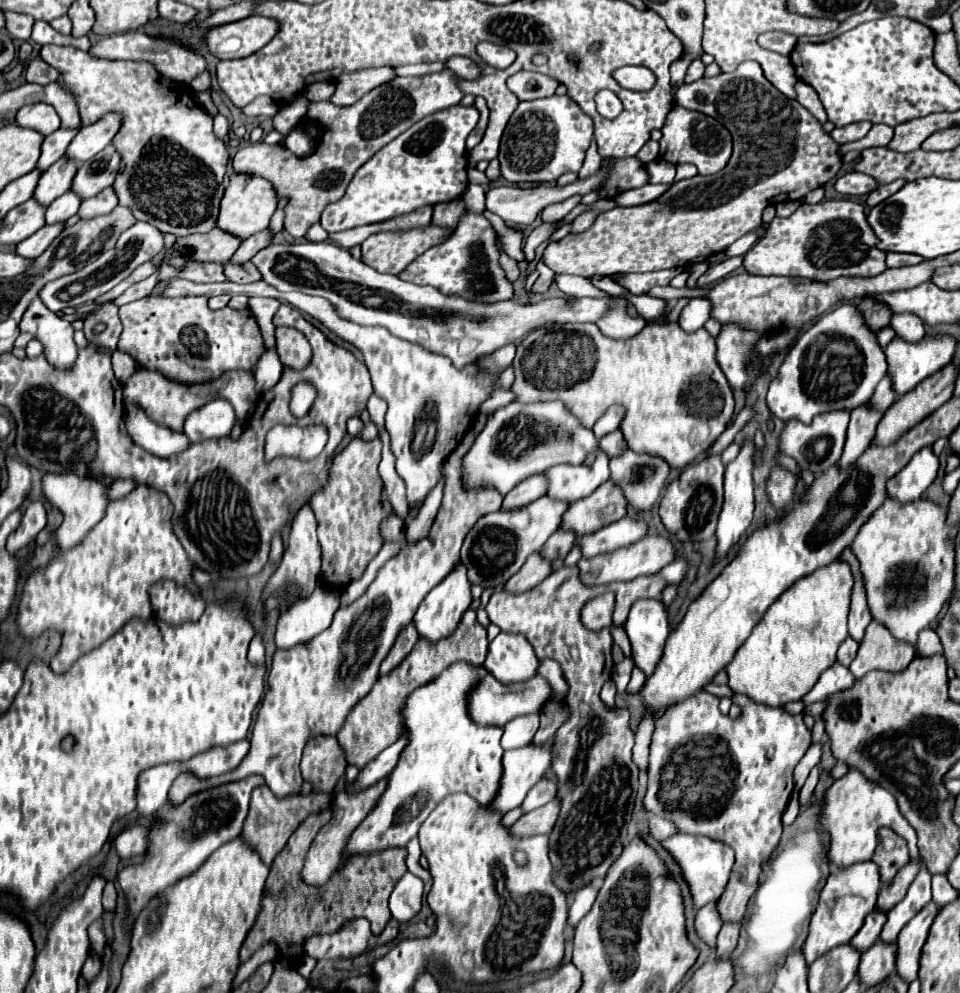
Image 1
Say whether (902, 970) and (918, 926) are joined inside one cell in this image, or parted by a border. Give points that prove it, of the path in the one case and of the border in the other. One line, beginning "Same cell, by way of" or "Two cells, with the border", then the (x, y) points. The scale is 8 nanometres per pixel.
Same cell, by way of (909, 955)

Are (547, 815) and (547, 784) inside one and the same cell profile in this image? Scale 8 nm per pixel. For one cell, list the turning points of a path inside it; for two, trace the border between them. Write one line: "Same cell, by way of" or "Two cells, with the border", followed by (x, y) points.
Two cells, with the border (525, 812), (531, 812), (533, 811), (533, 809), (541, 808), (543, 805), (549, 804), (549, 801), (552, 801), (556, 798)

